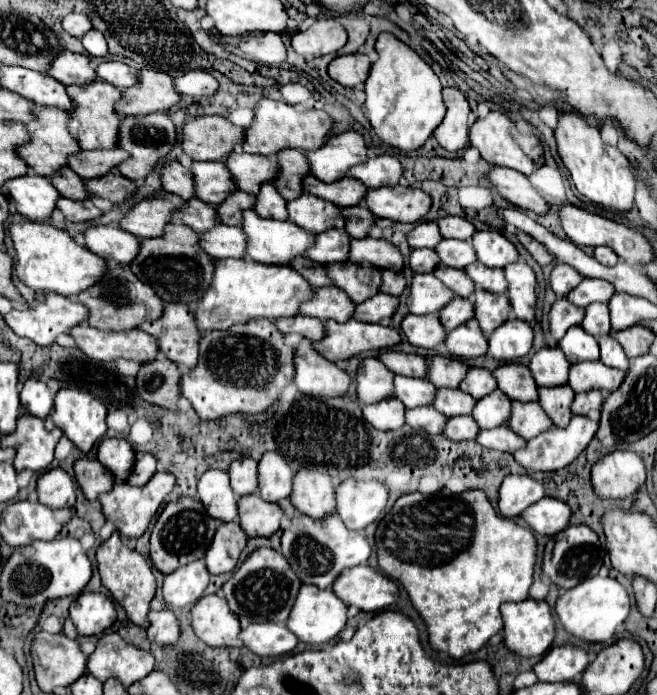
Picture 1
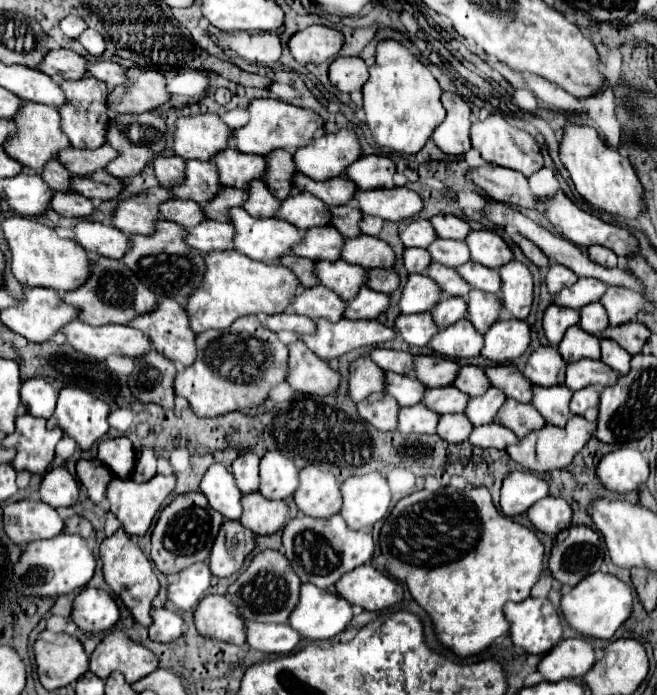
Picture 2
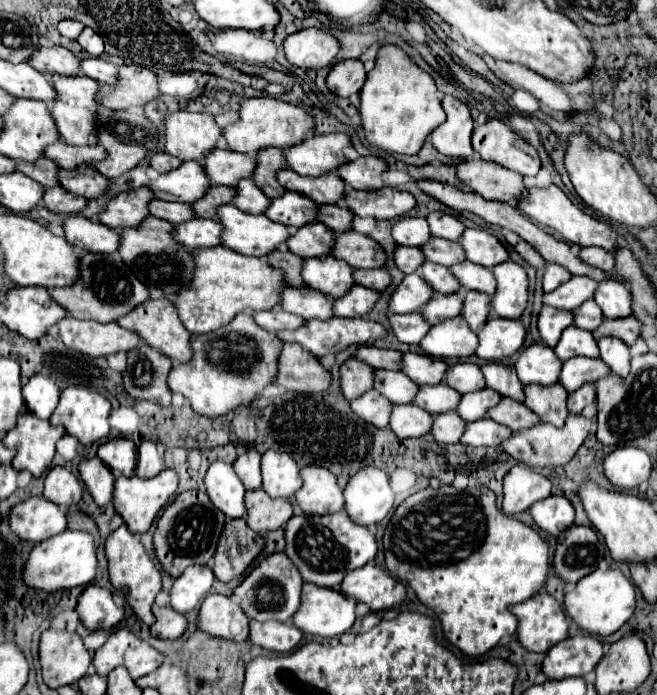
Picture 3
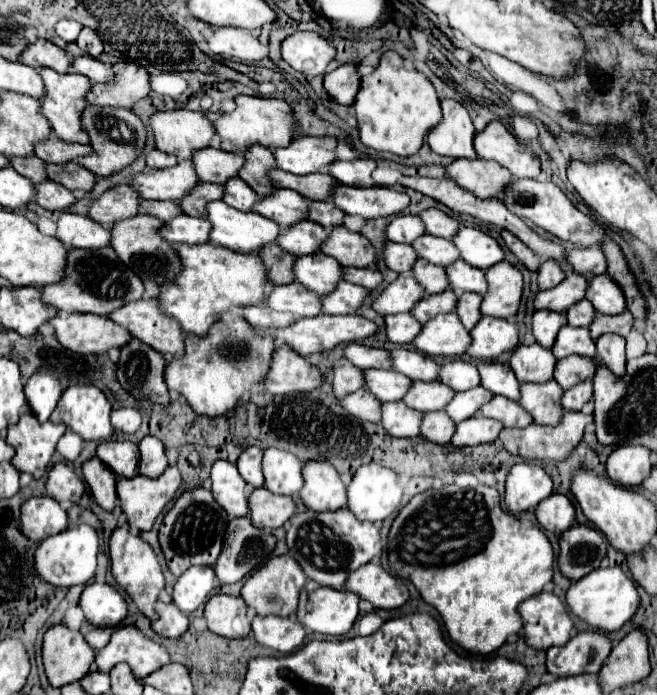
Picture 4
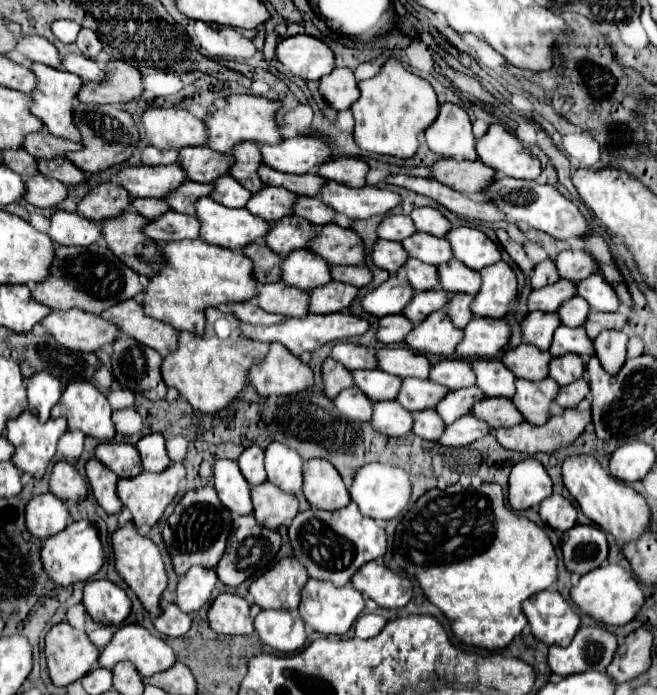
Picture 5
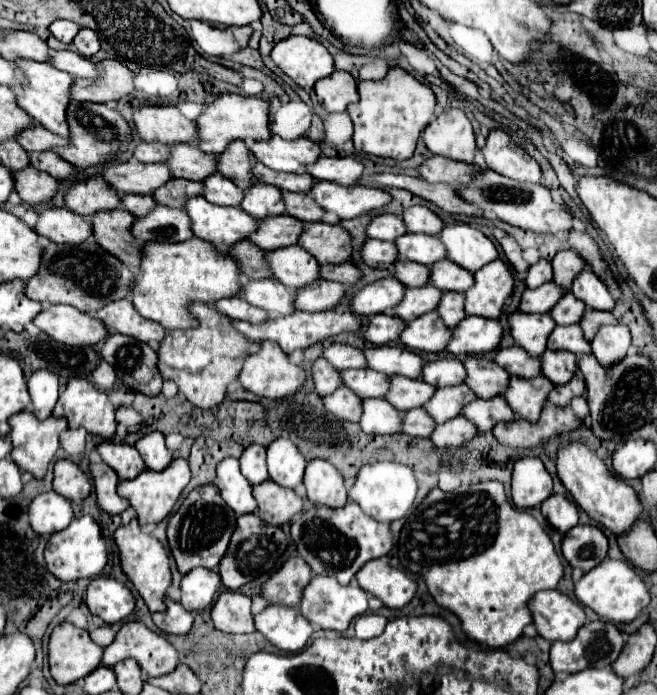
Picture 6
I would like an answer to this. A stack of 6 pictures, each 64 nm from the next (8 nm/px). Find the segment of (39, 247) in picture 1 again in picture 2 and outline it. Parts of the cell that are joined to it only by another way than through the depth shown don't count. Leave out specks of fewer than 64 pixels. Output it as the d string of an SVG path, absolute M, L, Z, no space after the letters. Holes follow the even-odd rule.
M12 216L2 222L2 232L12 252L12 272L26 288L52 288L60 292L72 292L80 288L92 272L92 260L88 252L74 240L60 238L54 228L34 220Z

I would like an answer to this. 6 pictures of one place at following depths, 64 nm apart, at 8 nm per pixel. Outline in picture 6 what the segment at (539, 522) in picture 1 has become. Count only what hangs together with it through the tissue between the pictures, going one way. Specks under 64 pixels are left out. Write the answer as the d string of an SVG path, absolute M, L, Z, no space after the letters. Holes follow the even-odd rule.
M552 494L542 504L542 516L560 532L566 534L570 528L578 524L578 508L574 502L570 502L564 496Z

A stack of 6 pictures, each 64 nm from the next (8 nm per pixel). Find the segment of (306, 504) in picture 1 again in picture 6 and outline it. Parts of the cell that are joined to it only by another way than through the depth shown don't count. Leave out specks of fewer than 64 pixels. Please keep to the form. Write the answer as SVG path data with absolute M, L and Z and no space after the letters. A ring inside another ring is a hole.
M312 460L304 472L308 500L316 506L342 508L348 502L348 492L342 474L328 460Z

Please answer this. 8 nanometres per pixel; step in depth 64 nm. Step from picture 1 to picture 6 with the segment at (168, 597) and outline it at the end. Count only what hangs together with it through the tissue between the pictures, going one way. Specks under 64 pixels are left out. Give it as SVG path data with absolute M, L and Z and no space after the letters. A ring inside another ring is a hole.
M192 568L192 572L184 574L180 584L180 604L188 612L200 612L212 604L214 594L220 588L220 576L216 570L208 568Z

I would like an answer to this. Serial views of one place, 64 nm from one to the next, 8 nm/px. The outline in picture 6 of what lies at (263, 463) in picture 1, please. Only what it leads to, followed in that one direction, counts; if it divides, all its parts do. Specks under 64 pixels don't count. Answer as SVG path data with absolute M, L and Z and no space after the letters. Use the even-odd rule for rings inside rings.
M284 438L274 440L268 446L266 460L268 460L270 480L276 480L276 484L292 490L296 490L302 484L306 460L290 440Z

